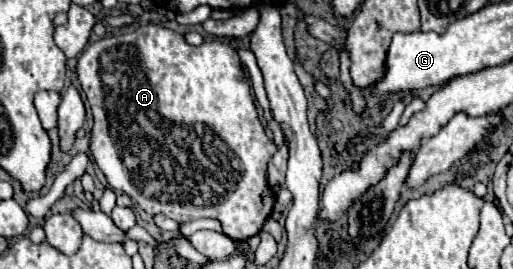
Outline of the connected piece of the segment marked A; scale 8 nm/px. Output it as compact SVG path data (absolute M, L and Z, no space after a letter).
M149 24L149 26L141 26L135 32L129 32L129 34L117 36L117 38L105 36L101 40L93 42L79 56L75 72L77 72L77 80L79 80L87 100L91 104L91 112L93 112L93 120L95 120L93 128L91 128L89 150L93 154L95 164L101 168L109 186L115 192L125 192L135 204L139 204L151 216L165 214L177 222L189 222L189 220L197 220L197 218L215 218L221 222L223 234L227 234L233 240L247 240L261 232L263 224L267 222L267 218L275 206L275 192L271 190L271 186L267 182L267 162L277 152L277 146L265 134L265 128L257 116L255 102L251 98L251 86L247 82L243 64L231 46L227 46L223 42L203 42L201 46L189 46L181 34L161 28L161 26L155 26L155 24Z

